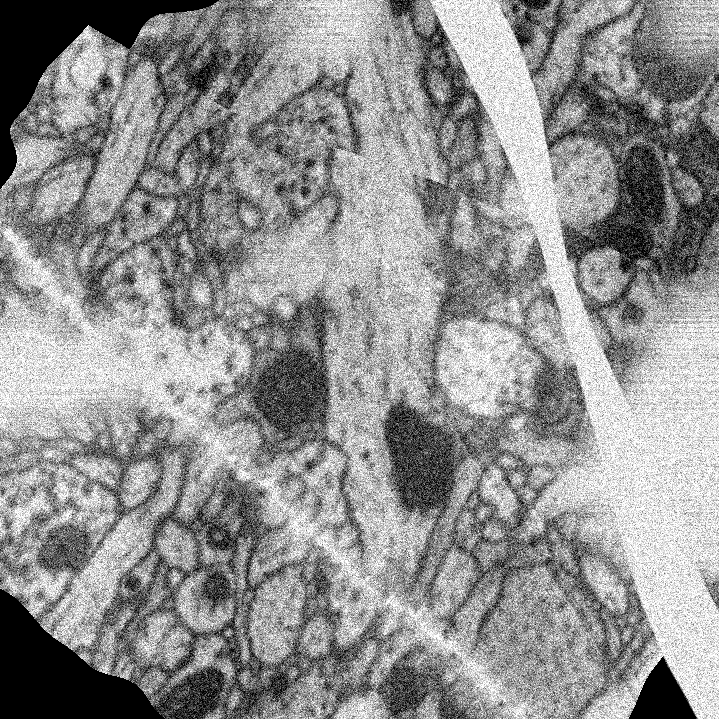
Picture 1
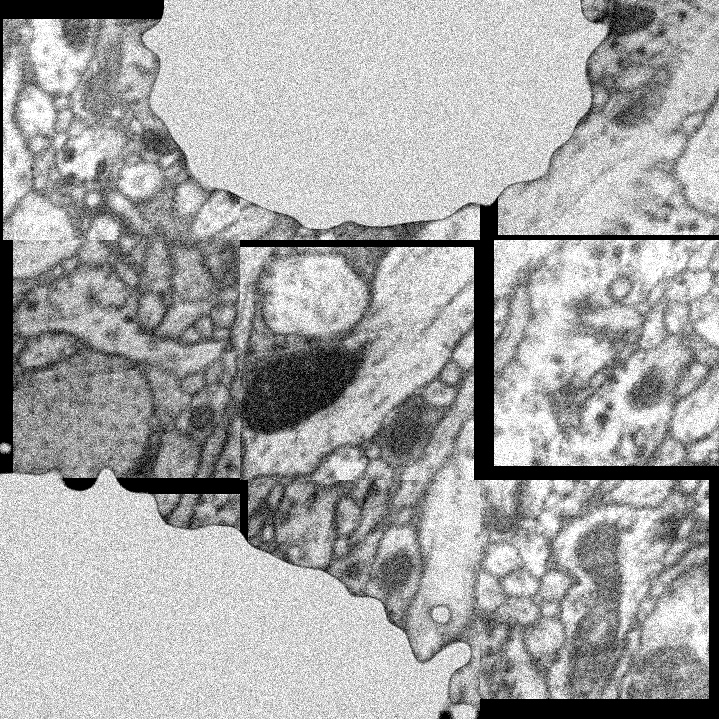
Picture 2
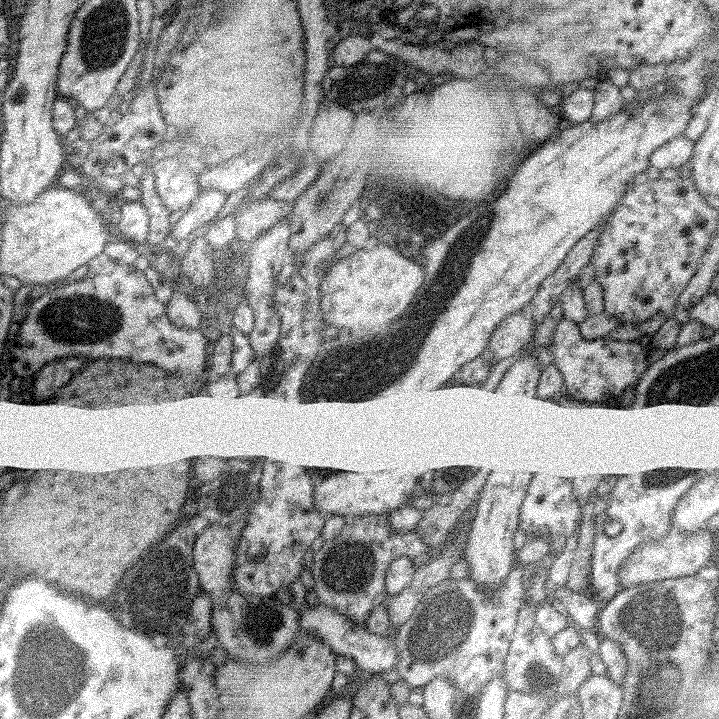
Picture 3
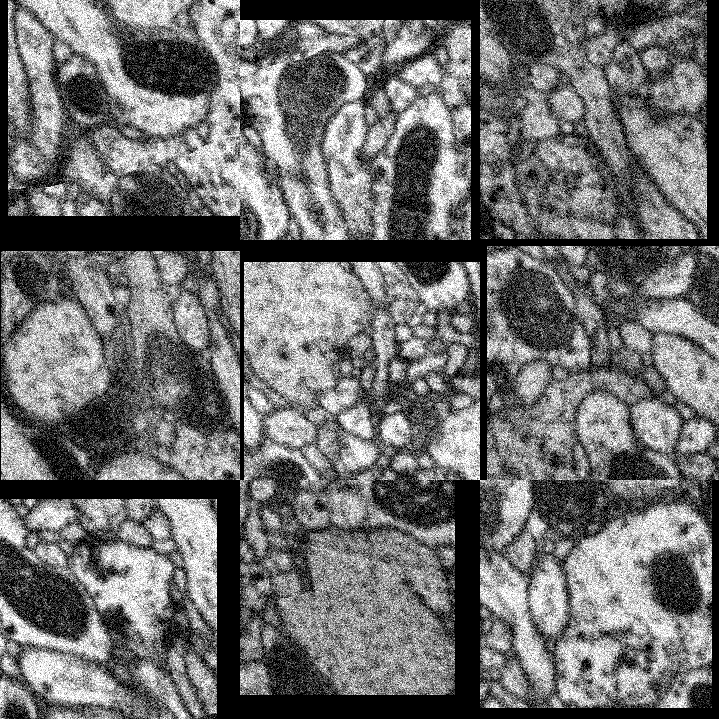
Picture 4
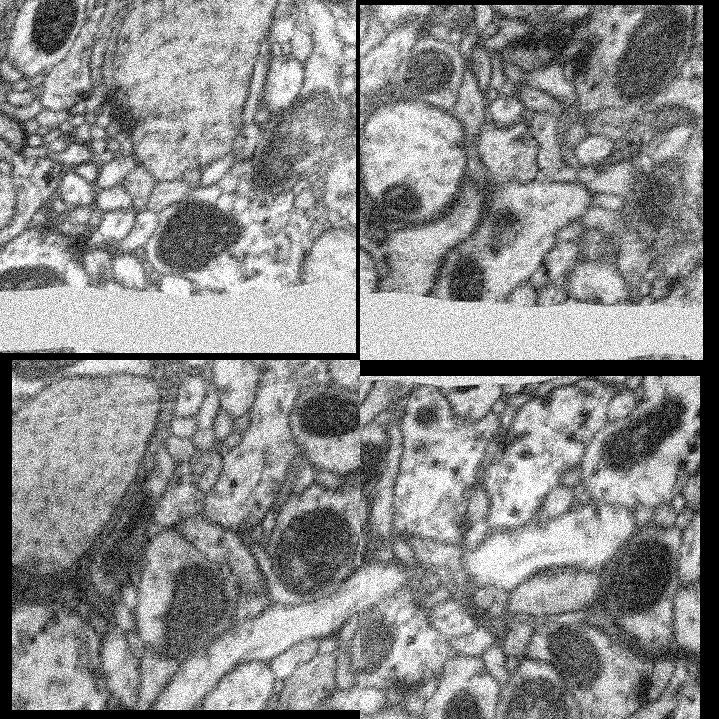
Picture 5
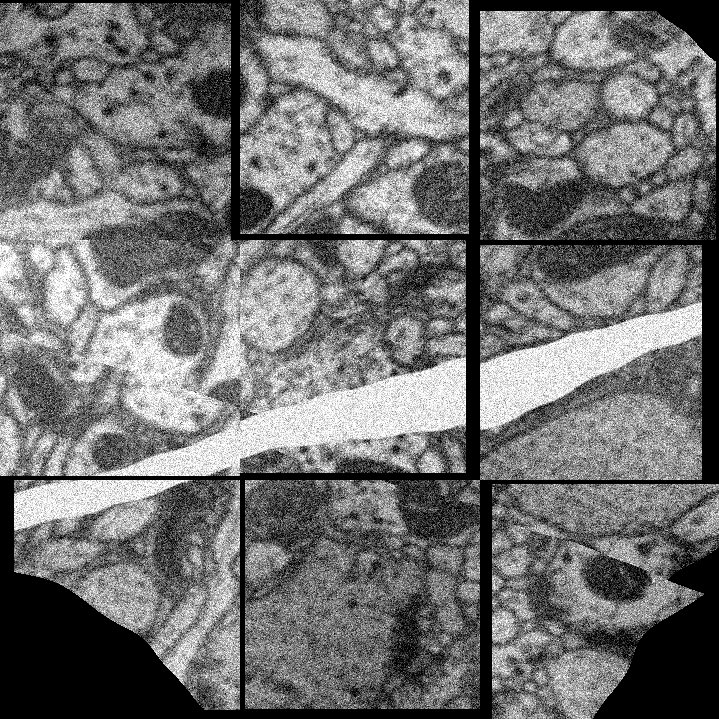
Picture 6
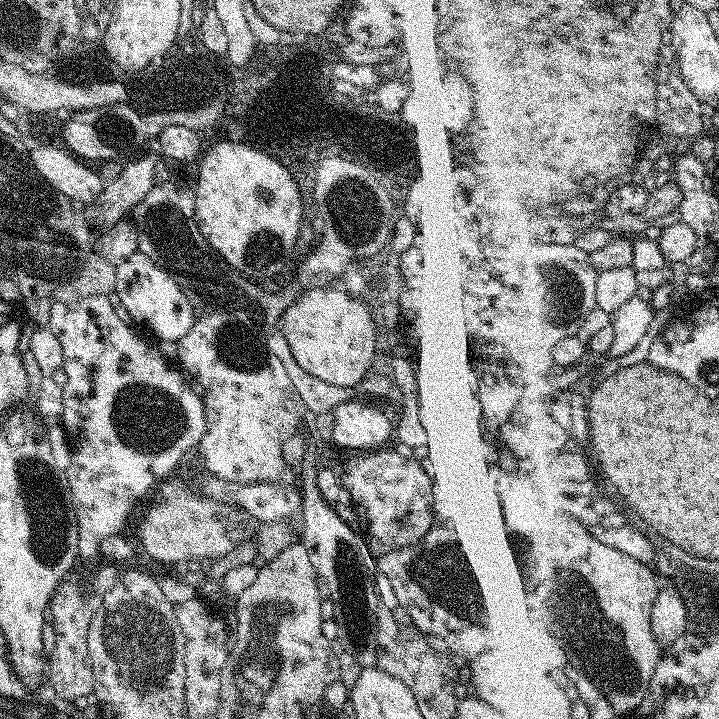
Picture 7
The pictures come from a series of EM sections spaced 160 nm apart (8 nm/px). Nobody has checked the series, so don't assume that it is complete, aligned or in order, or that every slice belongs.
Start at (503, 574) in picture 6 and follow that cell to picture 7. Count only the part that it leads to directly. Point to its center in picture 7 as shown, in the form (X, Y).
(630, 321)

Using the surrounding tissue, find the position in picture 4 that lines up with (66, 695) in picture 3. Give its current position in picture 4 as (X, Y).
(657, 601)

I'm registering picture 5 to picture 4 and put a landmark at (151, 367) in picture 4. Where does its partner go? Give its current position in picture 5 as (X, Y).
(320, 139)

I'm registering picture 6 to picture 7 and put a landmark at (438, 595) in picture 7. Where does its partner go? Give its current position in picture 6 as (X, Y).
(527, 180)

